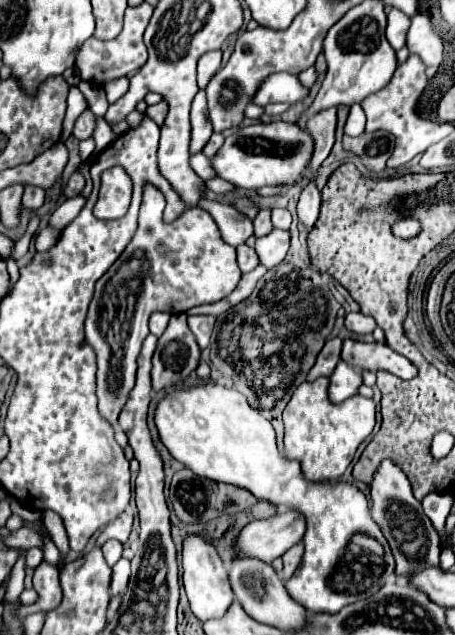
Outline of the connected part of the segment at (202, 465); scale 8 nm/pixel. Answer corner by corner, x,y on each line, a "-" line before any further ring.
216,383
174,389
158,401
154,423
158,427
160,441
166,445
170,455
190,467
196,475
244,487
252,491
252,495
258,495
258,499
270,501
278,507
294,507
306,517
306,551
298,575
292,575
288,581
284,581
284,589
308,611
338,613
342,607
374,595
386,583
386,579
392,577
394,557
380,527
372,523
364,493
352,483
308,483
300,473
300,463
288,461
278,453
272,423
252,409
240,391

